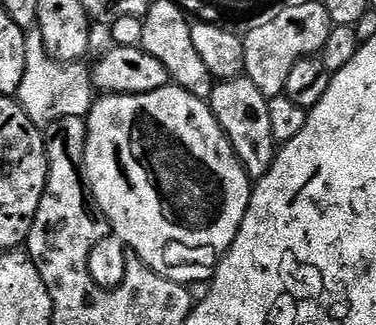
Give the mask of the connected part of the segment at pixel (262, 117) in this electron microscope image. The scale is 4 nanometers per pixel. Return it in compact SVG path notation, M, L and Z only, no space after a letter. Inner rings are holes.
M247 76L220 81L211 92L209 104L219 126L225 131L233 151L241 159L248 177L266 176L275 163L277 142L269 119L269 98Z

